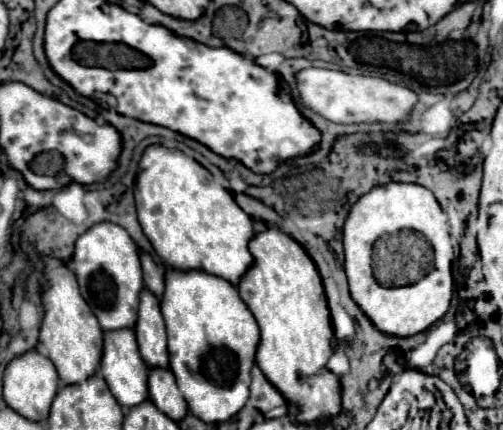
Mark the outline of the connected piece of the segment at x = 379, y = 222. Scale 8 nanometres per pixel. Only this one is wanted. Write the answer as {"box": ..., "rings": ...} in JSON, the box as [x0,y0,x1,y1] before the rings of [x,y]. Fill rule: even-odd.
{"box":[343,183,455,337],"rings":[[[387,183],[371,189],[351,207],[349,217],[343,227],[343,247],[345,247],[345,273],[349,279],[349,291],[359,309],[369,317],[369,321],[385,335],[393,337],[413,337],[433,323],[437,323],[447,311],[453,295],[451,263],[455,259],[449,224],[451,219],[441,211],[435,195],[415,183]],[[401,229],[413,229],[425,235],[425,239],[435,249],[435,269],[421,281],[407,287],[381,287],[371,271],[371,249],[373,243],[385,233],[397,233]]]}

